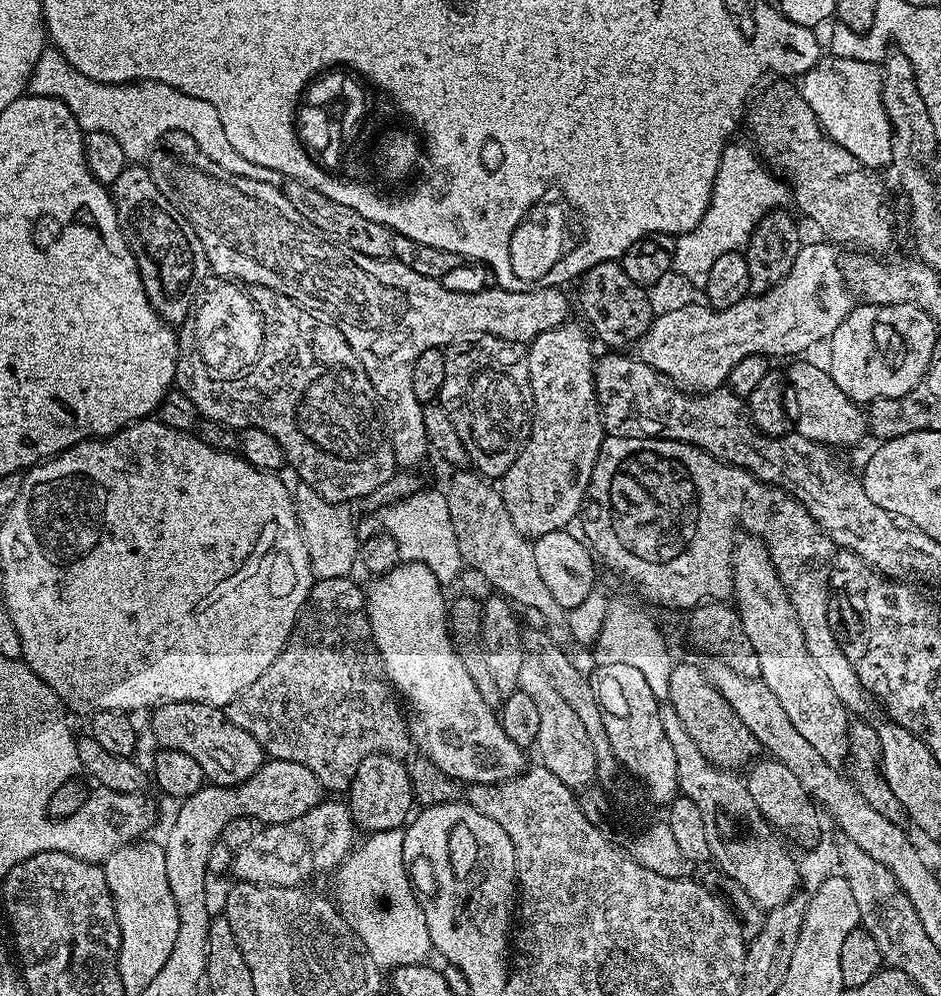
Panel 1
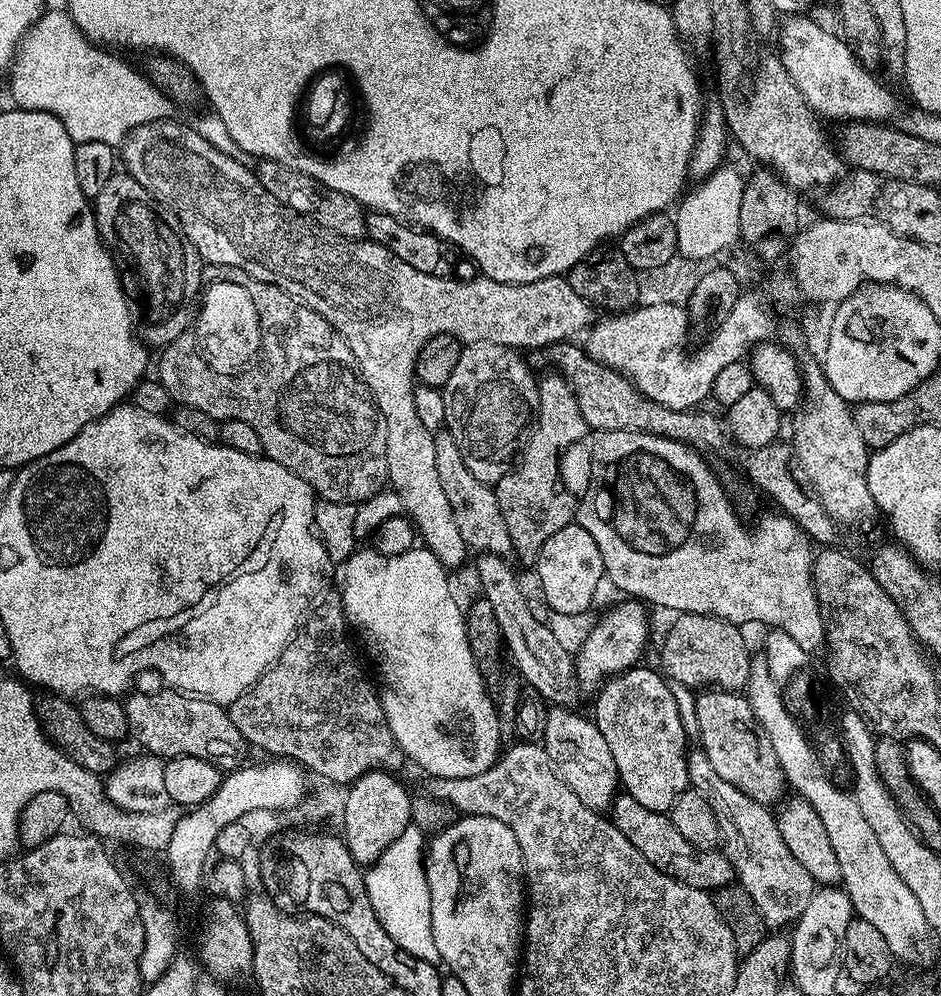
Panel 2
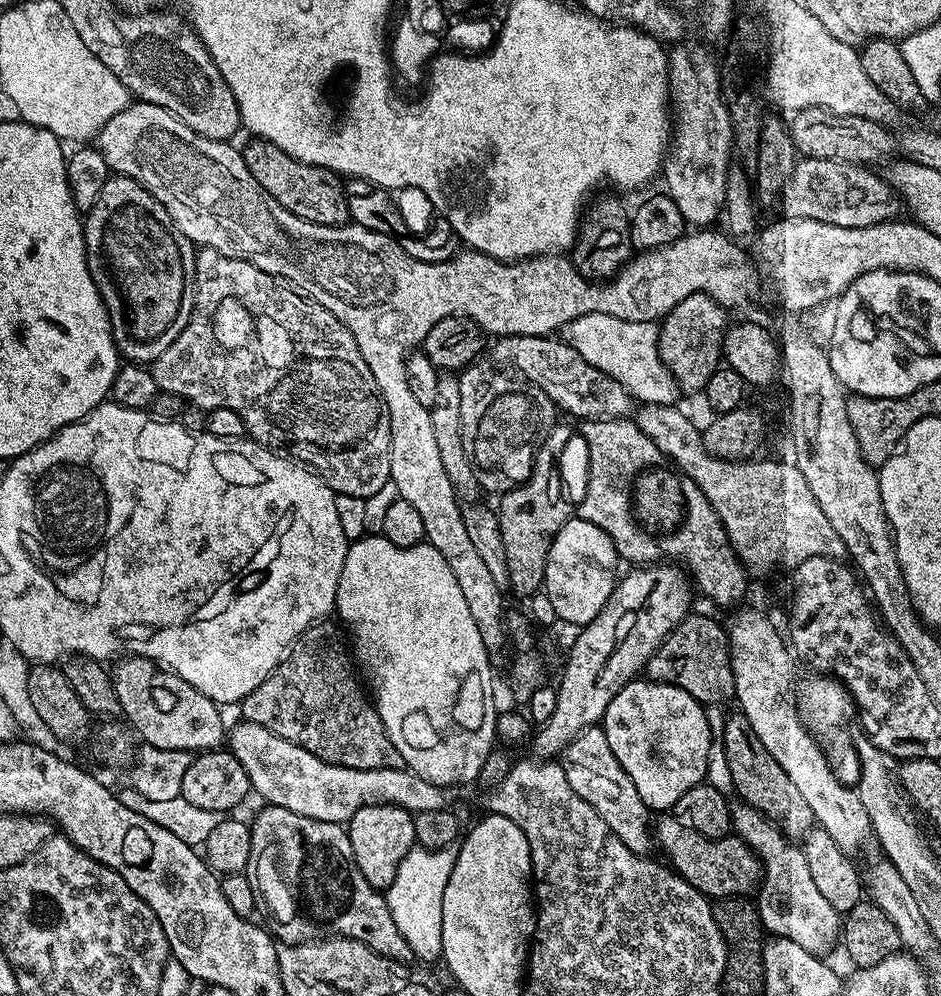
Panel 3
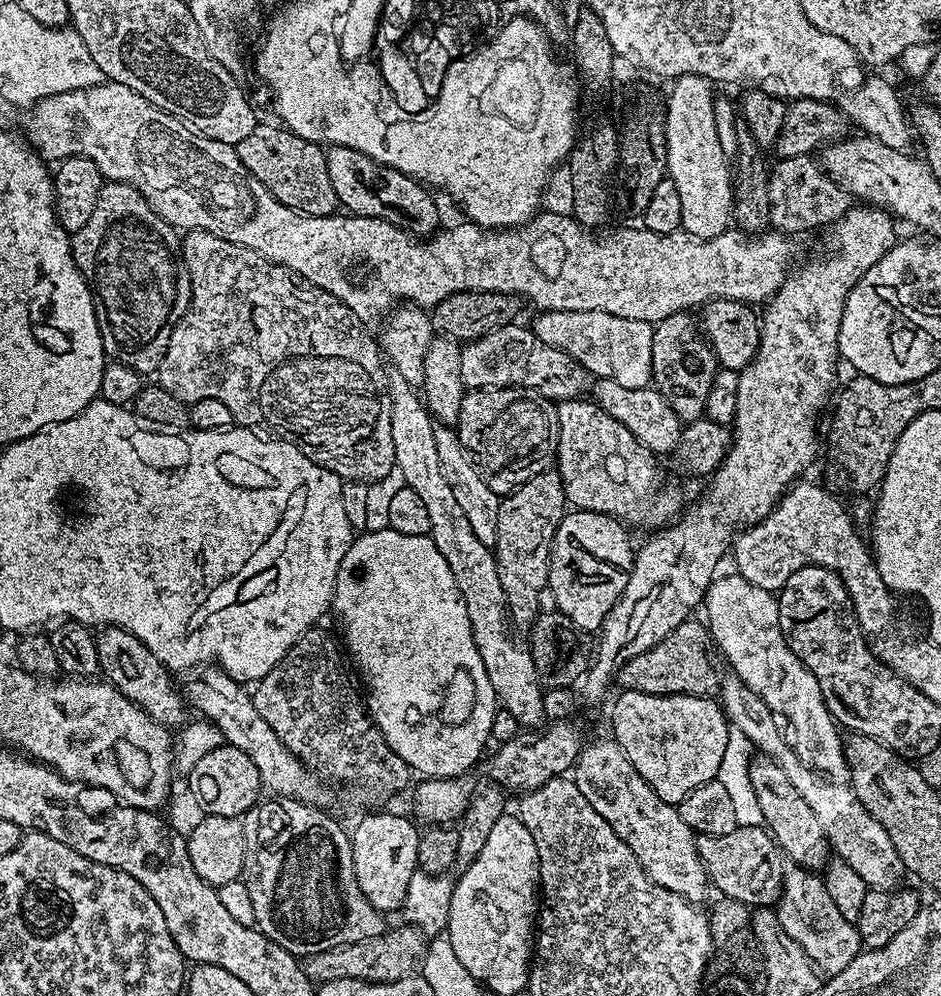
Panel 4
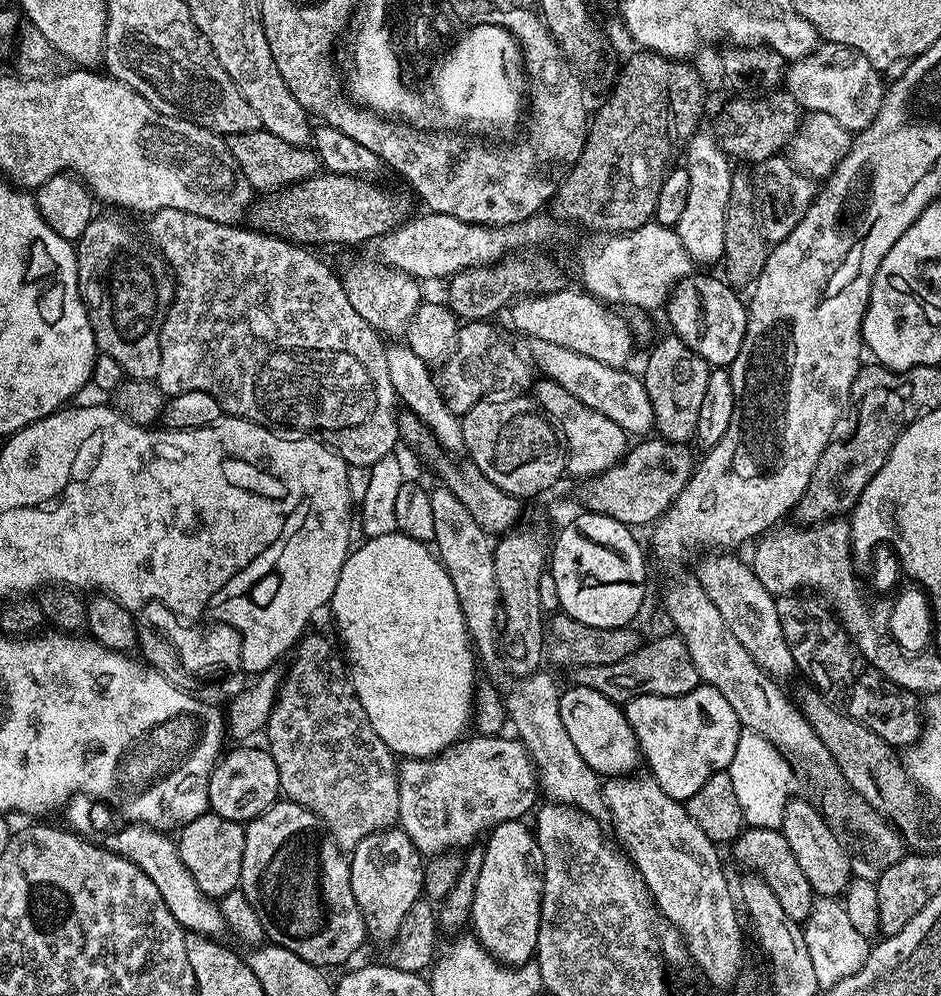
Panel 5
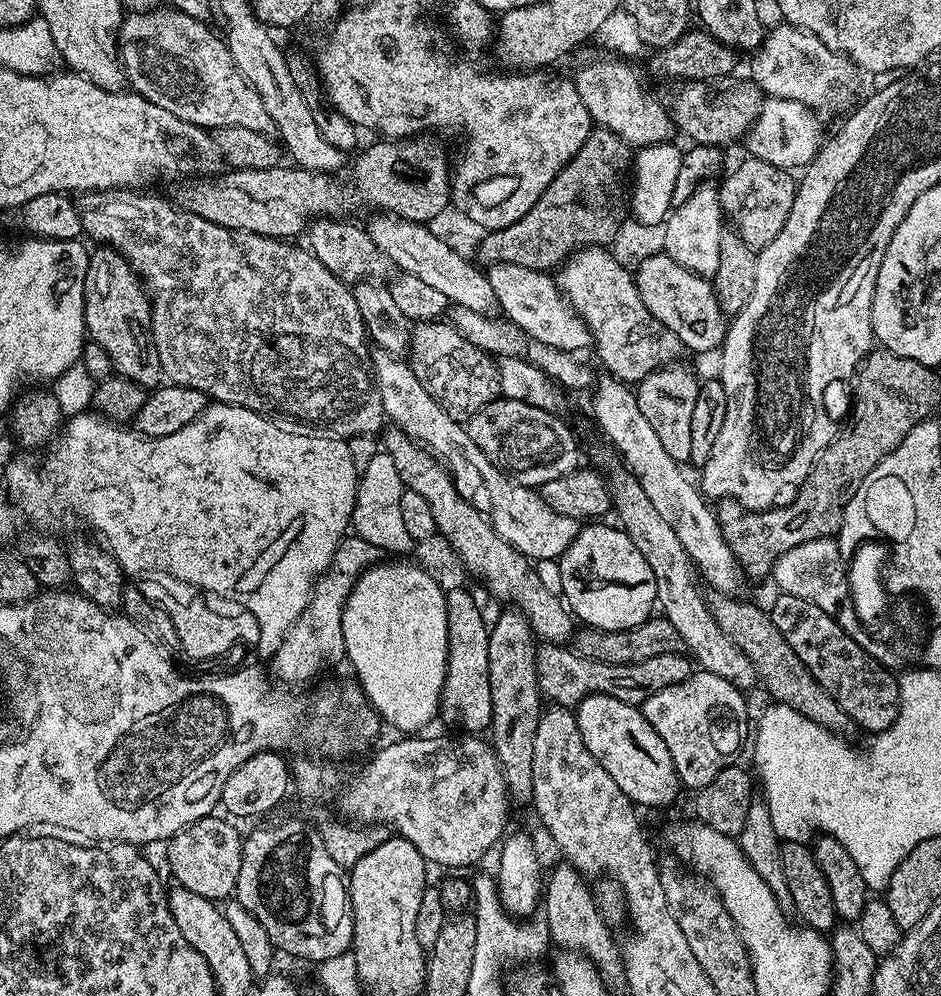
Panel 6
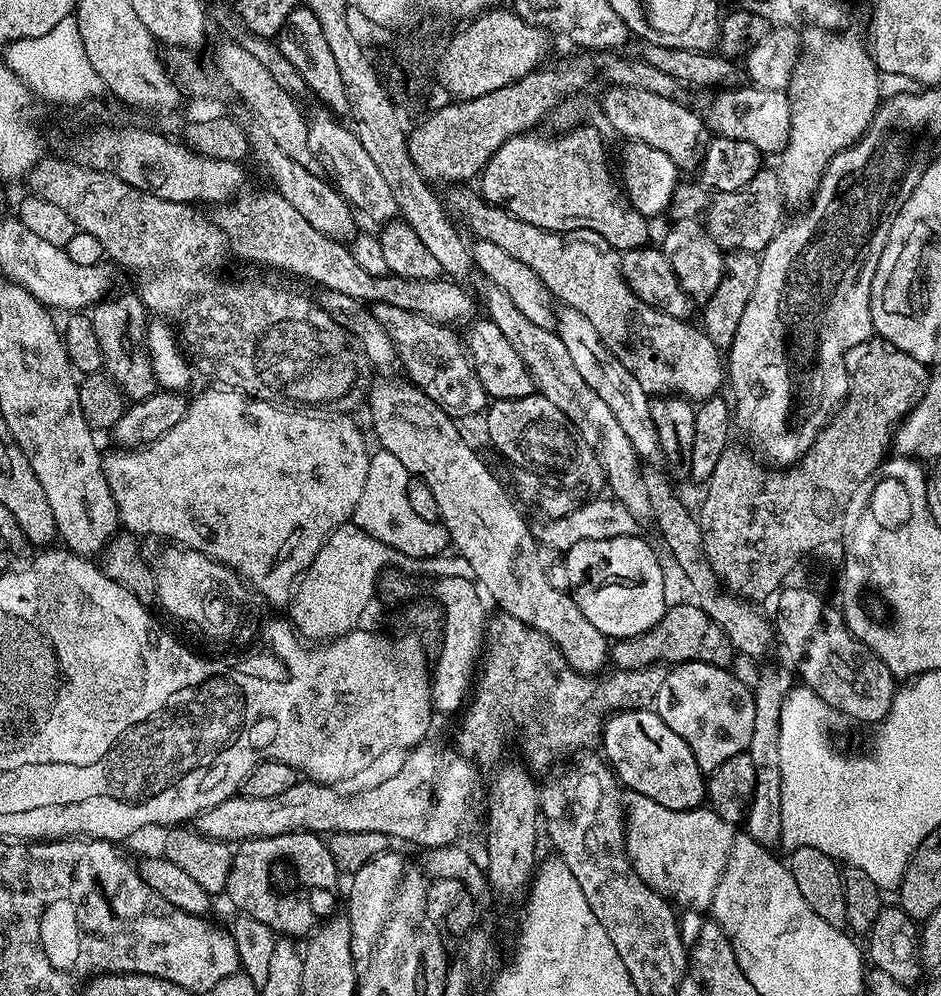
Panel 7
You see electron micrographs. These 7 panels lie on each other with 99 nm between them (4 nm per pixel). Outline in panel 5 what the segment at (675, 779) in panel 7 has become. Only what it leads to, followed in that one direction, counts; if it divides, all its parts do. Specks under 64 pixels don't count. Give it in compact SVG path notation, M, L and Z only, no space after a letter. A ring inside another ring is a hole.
M573 683L571 687L565 687L560 694L562 726L566 726L566 734L570 734L578 754L586 758L586 766L590 766L601 778L635 773L639 769L636 767L641 767L642 753L634 730L624 717L623 707L590 686Z

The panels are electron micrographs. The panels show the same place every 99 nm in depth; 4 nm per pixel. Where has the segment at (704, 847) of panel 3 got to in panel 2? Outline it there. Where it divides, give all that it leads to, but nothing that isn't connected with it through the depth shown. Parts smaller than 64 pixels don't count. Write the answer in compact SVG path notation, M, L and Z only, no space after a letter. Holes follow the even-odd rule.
M620 794L610 805L610 819L612 825L624 835L626 842L630 842L630 846L634 846L634 850L638 850L638 854L650 862L650 866L665 872L670 878L691 888L705 890L715 890L733 883L732 863L723 851L716 848L695 848L686 842L686 838L682 838L682 834L678 834L678 829L674 827L671 815L646 810L646 806L638 806L634 798Z

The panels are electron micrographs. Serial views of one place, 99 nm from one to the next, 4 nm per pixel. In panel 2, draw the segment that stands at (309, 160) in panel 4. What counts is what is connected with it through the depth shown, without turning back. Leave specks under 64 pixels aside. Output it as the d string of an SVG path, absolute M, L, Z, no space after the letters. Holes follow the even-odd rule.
M260 160L257 165L254 171L258 182L267 192L274 194L280 204L285 204L287 208L308 217L309 220L315 220L326 230L344 236L347 240L365 239L368 230L366 212L354 198L338 194L338 190L330 190L330 186L322 186L322 182L310 178L310 174L302 174L282 162Z

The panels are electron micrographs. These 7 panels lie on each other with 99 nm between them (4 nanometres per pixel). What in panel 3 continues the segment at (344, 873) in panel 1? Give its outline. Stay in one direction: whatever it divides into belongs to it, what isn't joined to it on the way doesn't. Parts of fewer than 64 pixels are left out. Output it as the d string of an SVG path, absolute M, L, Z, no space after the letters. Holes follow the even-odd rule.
M413 846L406 858L402 858L402 866L398 866L394 882L386 889L390 914L394 914L394 923L402 938L406 938L417 961L439 961L442 957L442 894L446 894L446 882L450 882L450 870L454 870L456 853L455 847Z

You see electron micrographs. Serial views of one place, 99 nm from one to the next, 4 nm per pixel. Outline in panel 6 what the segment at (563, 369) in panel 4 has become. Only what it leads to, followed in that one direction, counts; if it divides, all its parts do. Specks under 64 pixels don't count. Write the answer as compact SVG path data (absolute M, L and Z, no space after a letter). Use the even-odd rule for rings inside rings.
M420 322L411 329L411 344L407 359L414 370L414 378L436 399L438 406L450 418L467 422L482 410L500 391L497 361L489 353L474 346L448 322Z

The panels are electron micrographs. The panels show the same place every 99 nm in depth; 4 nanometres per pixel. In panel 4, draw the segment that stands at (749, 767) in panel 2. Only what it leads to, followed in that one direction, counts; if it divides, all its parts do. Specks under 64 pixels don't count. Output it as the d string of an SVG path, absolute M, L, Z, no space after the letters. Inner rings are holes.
M757 755L750 766L750 780L754 786L754 794L758 794L758 806L762 806L762 818L772 839L775 840L781 853L795 867L805 868L807 872L823 873L830 859L830 845L818 818L814 818L814 810L806 806L806 798L794 790L790 778L782 770L782 766L774 763L770 757Z

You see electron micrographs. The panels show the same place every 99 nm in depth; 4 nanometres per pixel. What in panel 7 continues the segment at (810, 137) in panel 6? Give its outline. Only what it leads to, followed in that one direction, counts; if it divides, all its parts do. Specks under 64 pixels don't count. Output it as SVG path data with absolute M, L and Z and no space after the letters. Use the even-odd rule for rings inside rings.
M728 86L717 91L720 93L702 108L709 133L750 142L750 146L762 154L783 152L790 138L790 102L787 91L766 90L755 86L740 87Z

